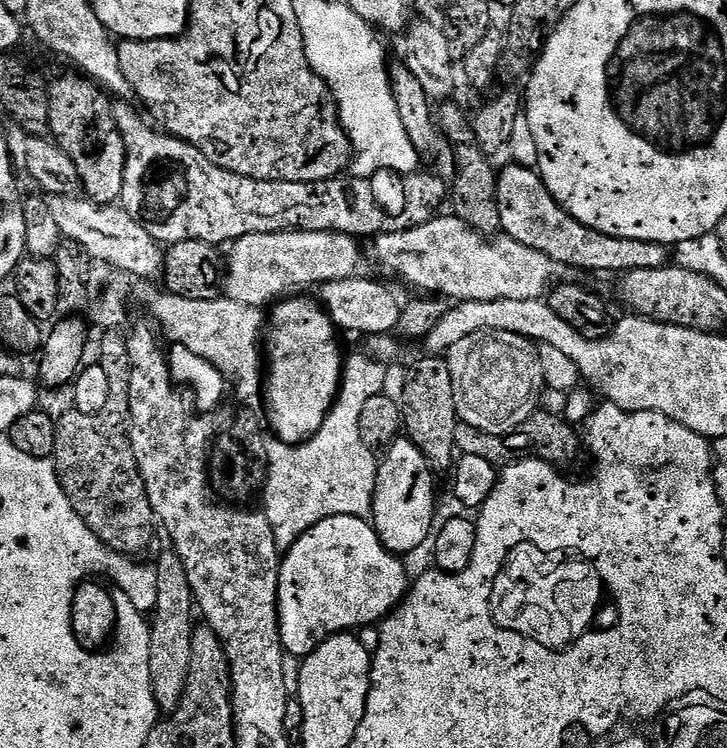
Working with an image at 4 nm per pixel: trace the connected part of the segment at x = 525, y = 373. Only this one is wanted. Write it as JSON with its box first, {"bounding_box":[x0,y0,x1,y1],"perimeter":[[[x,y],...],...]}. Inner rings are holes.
{"bounding_box":[446,330,546,437],"perimeter":[[[506,330],[470,334],[448,348],[446,359],[454,382],[459,423],[505,437],[519,430],[541,407],[540,395],[546,392],[544,364],[540,361],[540,348],[526,337]]]}

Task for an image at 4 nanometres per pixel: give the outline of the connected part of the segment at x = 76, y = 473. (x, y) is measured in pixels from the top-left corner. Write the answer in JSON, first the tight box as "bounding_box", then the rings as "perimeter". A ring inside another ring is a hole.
{"bounding_box":[51,407,158,557],"perimeter":[[[111,407],[103,408],[98,414],[82,414],[69,410],[64,417],[59,417],[56,420],[51,459],[62,482],[62,490],[66,490],[66,498],[70,498],[70,506],[74,506],[74,510],[84,519],[86,526],[90,526],[90,530],[94,530],[98,539],[113,552],[124,552],[130,557],[135,557],[140,554],[138,552],[144,552],[154,544],[158,521],[150,506],[150,498],[146,498],[144,479],[136,465],[125,413],[112,411]]]}

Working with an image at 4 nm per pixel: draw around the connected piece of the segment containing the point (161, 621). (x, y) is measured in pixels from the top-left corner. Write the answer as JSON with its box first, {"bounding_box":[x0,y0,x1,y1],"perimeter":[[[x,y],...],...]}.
{"bounding_box":[150,550,194,714],"perimeter":[[[171,550],[164,551],[154,560],[158,572],[158,598],[155,611],[150,616],[150,678],[157,709],[161,713],[170,714],[179,706],[188,685],[194,601],[182,558],[178,558],[178,554]]]}

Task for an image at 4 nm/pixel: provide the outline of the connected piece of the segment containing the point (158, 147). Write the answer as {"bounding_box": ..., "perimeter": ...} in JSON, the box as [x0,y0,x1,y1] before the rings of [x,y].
{"bounding_box":[114,107,450,246],"perimeter":[[[117,107],[114,113],[126,152],[126,174],[122,178],[119,203],[130,214],[130,218],[134,218],[134,222],[138,222],[164,246],[195,240],[213,246],[228,246],[250,234],[274,232],[341,232],[353,238],[375,238],[391,232],[405,232],[408,228],[425,224],[441,211],[440,203],[443,200],[445,203],[450,192],[447,183],[444,185],[438,177],[431,176],[425,170],[393,172],[391,168],[381,168],[370,176],[348,174],[343,178],[309,184],[259,180],[253,176],[222,170],[222,166],[214,166],[214,162],[210,162],[210,158],[206,158],[206,154],[199,152],[193,144],[157,130],[132,108]]]}

